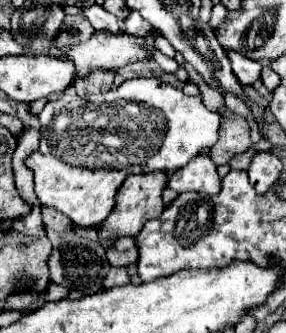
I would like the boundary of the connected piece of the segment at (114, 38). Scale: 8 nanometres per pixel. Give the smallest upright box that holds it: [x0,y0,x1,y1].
[60,29,160,77]

